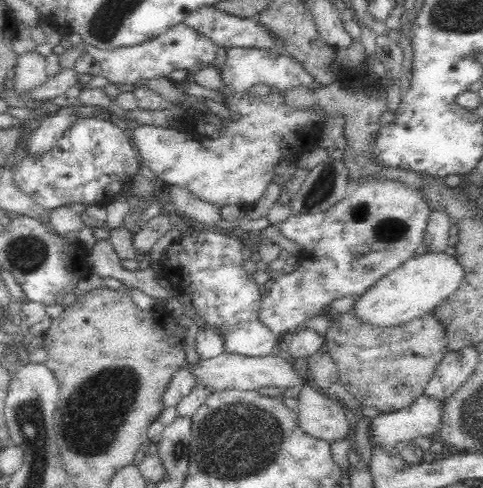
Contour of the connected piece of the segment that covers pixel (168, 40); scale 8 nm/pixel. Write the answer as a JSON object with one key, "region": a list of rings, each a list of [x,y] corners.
{"region":[[[184,21],[170,26],[155,38],[129,46],[103,49],[81,42],[79,45],[73,45],[72,48],[80,48],[85,53],[91,54],[99,62],[102,76],[121,88],[128,88],[139,79],[156,76],[167,77],[170,72],[175,70],[197,72],[197,70],[209,66],[217,54],[216,44],[207,35],[201,34],[200,31],[185,24]]]}

